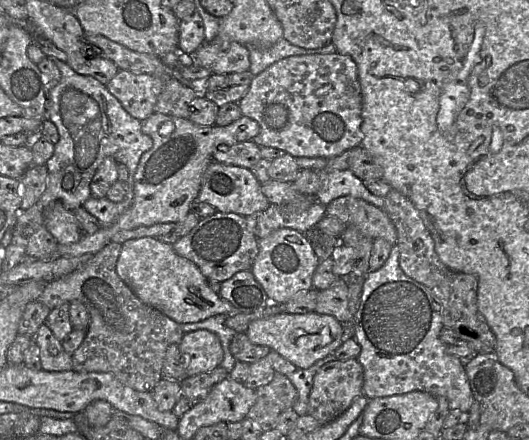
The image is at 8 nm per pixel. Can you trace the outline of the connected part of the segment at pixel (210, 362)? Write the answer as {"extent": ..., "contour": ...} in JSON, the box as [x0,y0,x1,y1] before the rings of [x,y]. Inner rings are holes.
{"extent":[179,330,223,377],"contour":[[[196,330],[183,335],[179,343],[185,361],[187,377],[208,372],[223,360],[219,337],[209,330]]]}

